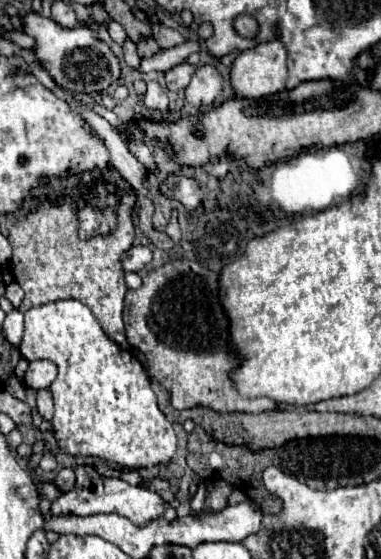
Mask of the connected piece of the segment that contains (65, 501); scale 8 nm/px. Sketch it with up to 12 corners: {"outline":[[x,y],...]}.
{"outline":[[75,467],[77,485],[49,513],[119,513],[145,525],[165,513],[157,493]]}

